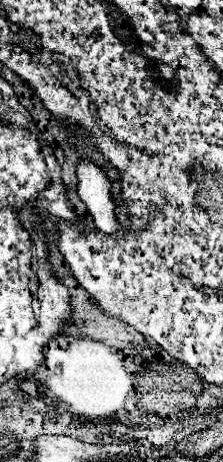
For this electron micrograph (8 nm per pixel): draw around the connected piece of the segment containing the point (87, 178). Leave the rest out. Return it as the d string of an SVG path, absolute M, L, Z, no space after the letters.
M90 161L78 165L78 195L86 203L94 225L104 233L116 233L120 223L114 215L114 201L110 197L110 179L100 167Z

